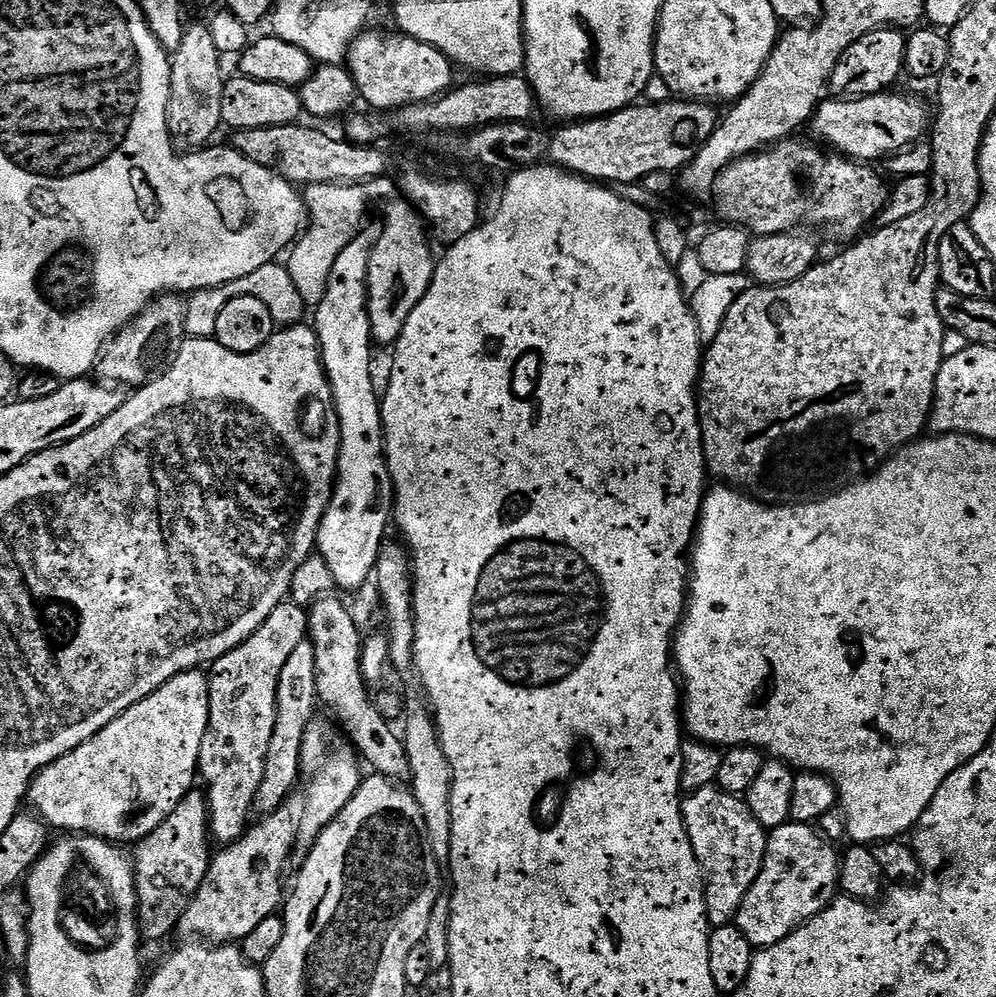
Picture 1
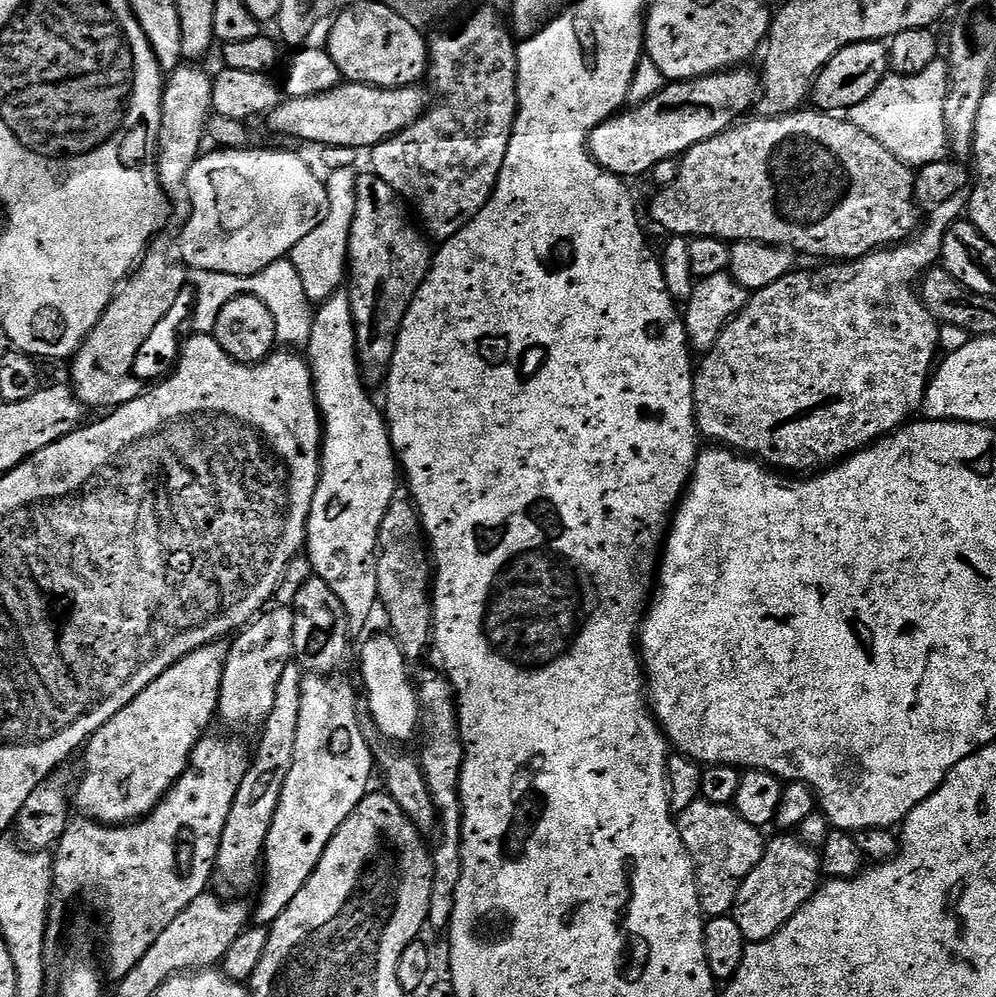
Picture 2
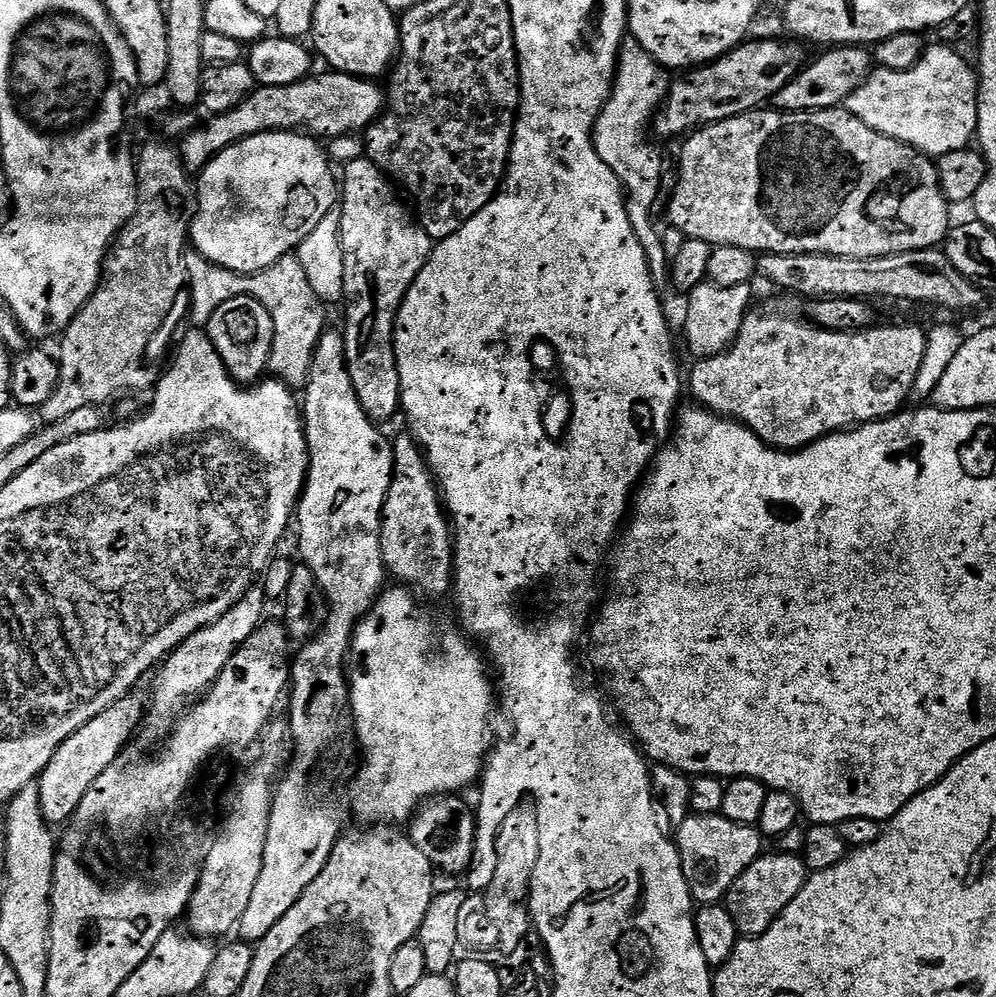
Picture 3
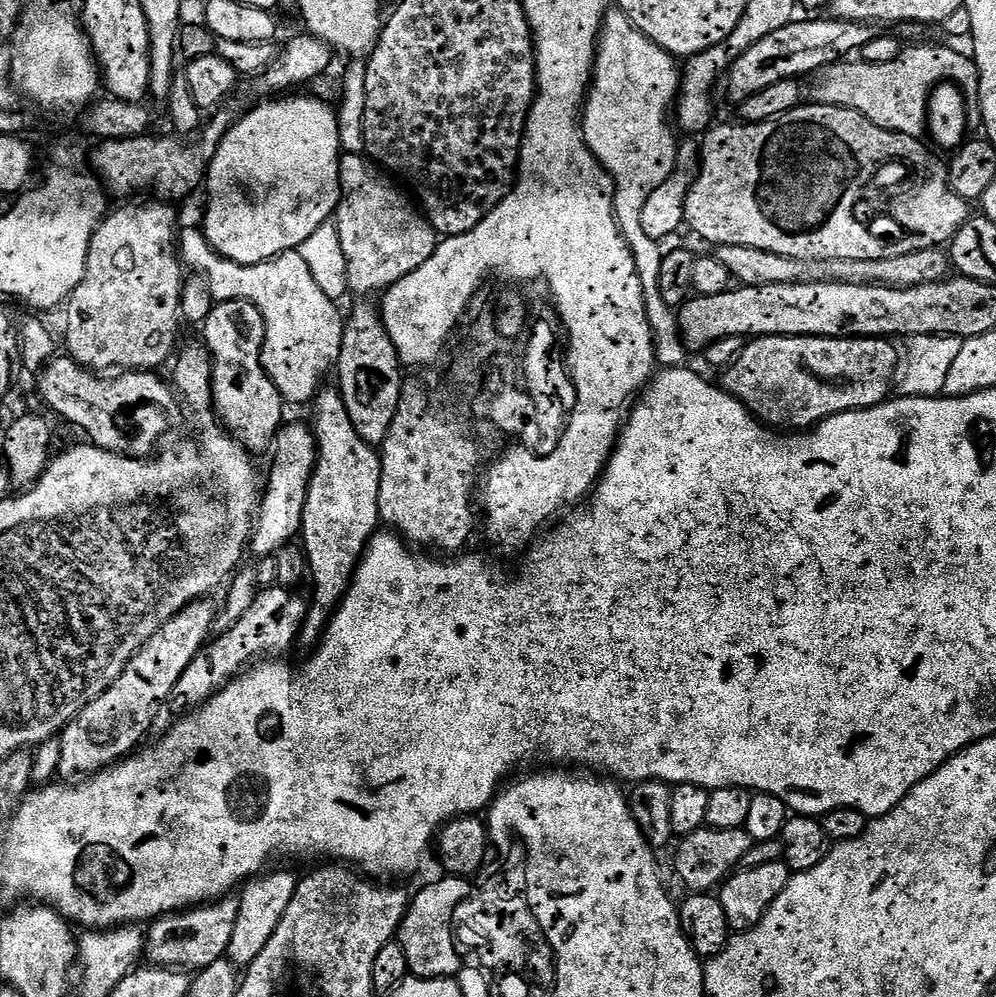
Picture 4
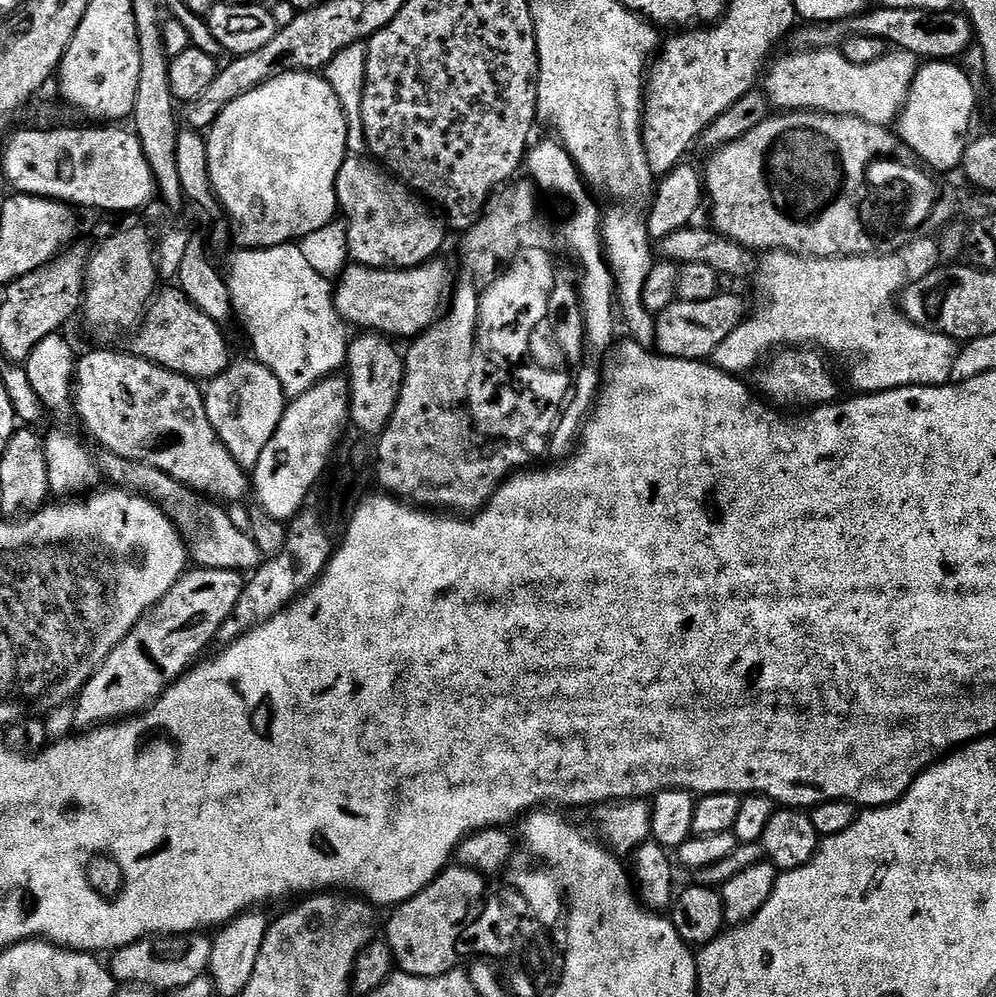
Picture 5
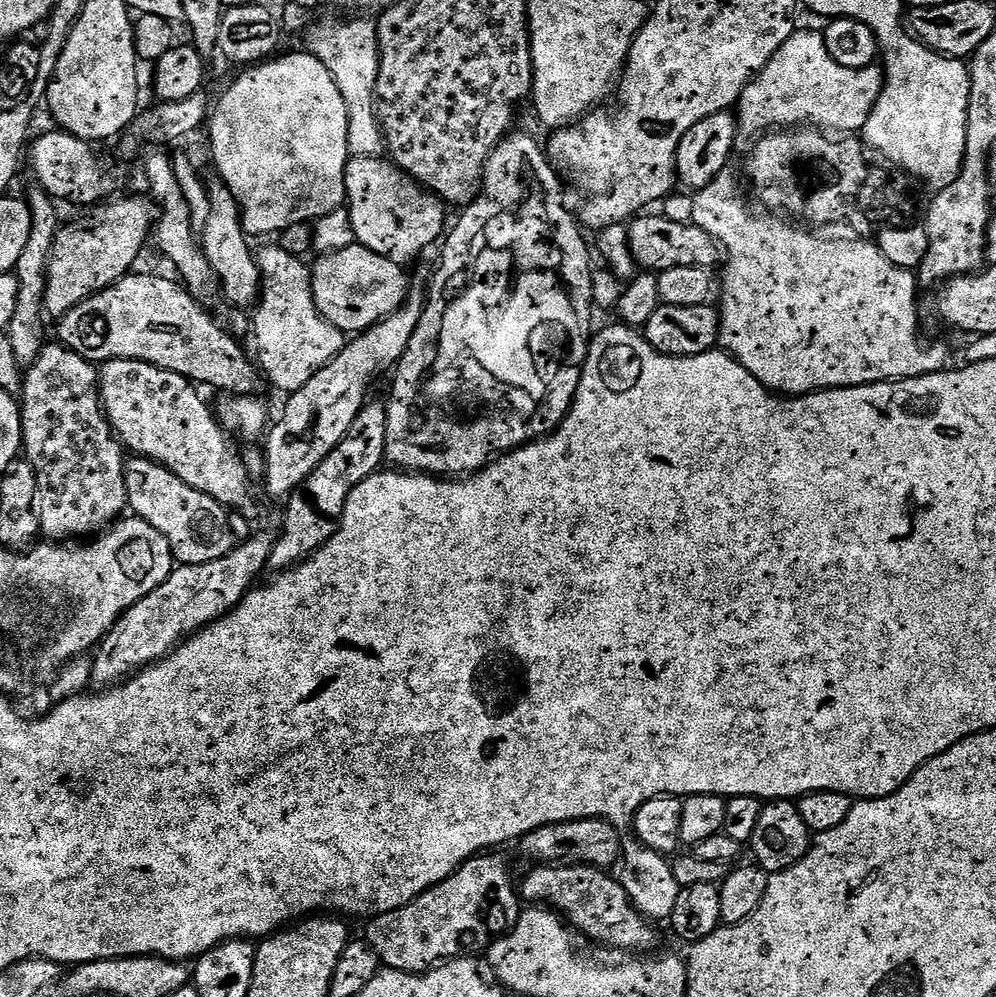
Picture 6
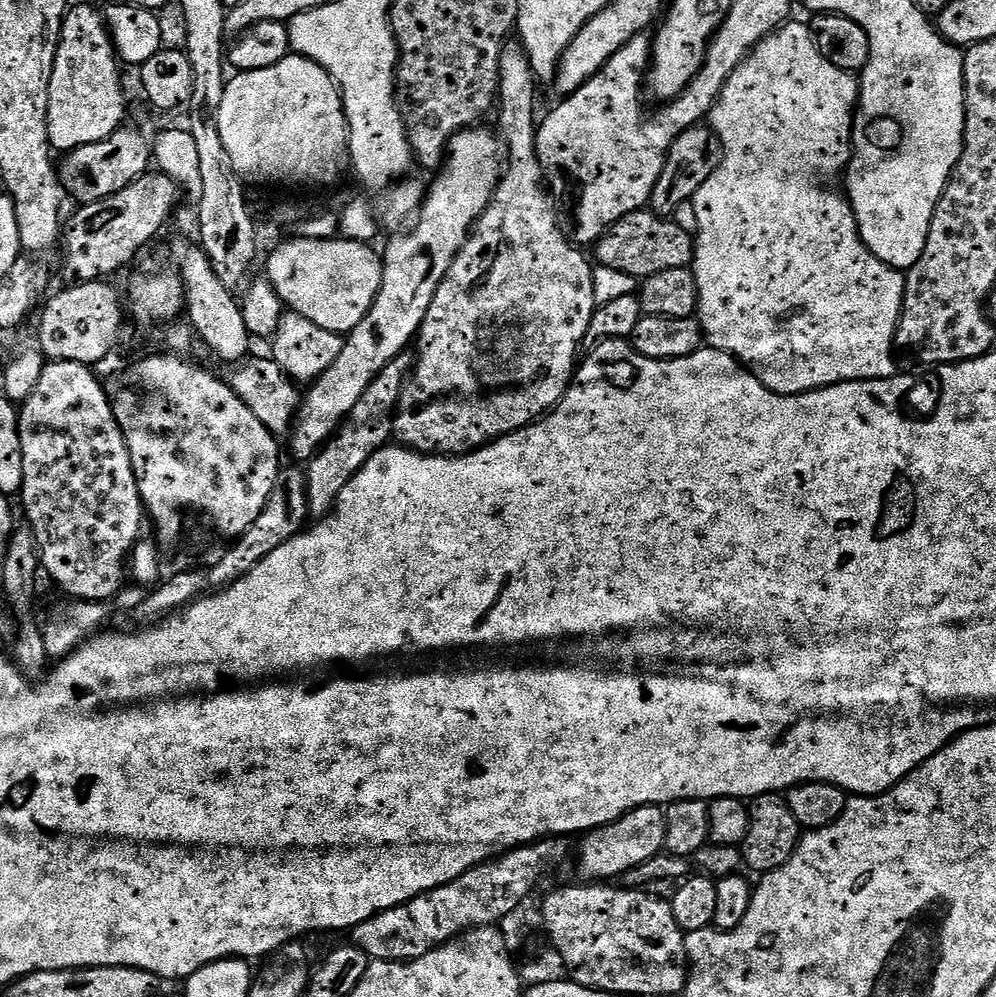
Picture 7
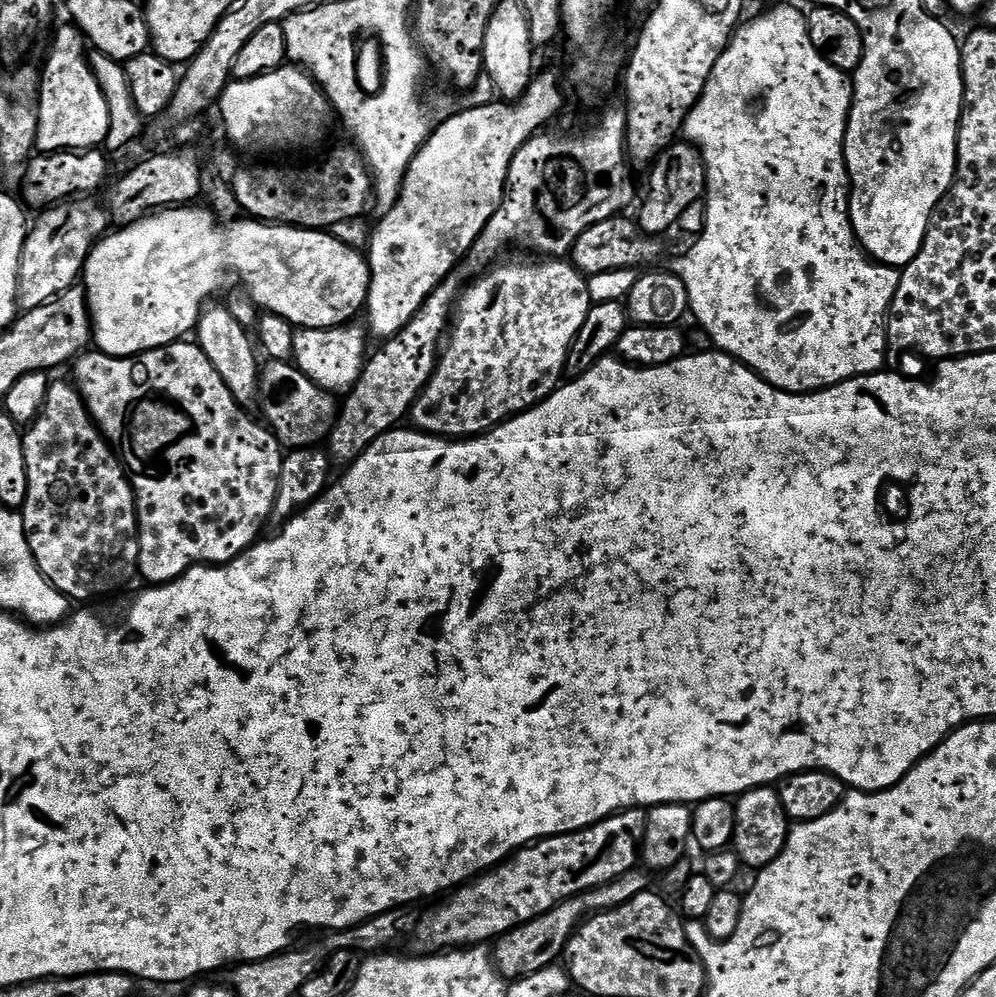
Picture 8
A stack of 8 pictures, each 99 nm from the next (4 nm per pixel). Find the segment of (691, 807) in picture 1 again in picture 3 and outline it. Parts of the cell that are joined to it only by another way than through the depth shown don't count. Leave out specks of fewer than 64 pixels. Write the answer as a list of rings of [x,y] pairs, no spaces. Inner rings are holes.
[[[690,814],[674,837],[676,849],[682,858],[682,874],[690,886],[690,894],[697,905],[718,904],[727,896],[730,886],[762,855],[762,837],[759,827],[730,822],[725,816],[698,816]]]

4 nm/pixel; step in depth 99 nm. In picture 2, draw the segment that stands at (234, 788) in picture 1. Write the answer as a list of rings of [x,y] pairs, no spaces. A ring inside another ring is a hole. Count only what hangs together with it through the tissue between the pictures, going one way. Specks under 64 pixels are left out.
[[[269,607],[247,626],[239,629],[228,649],[220,683],[218,716],[221,721],[224,719],[226,727],[244,732],[247,728],[256,730],[263,725],[270,709],[274,707],[274,690],[278,690],[278,678],[282,678],[282,670],[293,663],[293,646],[294,614],[291,607]]]

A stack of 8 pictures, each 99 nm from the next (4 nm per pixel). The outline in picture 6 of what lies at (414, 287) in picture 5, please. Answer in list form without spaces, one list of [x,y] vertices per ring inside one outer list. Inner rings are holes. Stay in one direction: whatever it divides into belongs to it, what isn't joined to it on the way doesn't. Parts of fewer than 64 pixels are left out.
[[[352,243],[345,249],[329,252],[319,257],[313,268],[310,268],[312,282],[312,297],[326,322],[330,322],[339,332],[345,334],[359,334],[372,328],[379,320],[392,316],[408,299],[410,285],[403,267],[390,258],[382,258],[382,254],[374,254],[374,250],[366,250],[362,245]]]

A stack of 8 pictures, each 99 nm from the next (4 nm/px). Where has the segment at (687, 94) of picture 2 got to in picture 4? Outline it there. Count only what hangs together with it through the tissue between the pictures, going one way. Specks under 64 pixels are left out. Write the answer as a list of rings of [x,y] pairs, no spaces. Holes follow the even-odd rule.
[[[793,19],[791,24],[782,26],[782,30],[774,30],[774,34],[766,34],[762,42],[754,42],[739,56],[733,59],[728,67],[726,79],[722,84],[722,92],[733,100],[736,106],[743,104],[746,98],[758,94],[758,90],[766,90],[766,86],[774,86],[774,82],[811,77],[821,70],[837,63],[841,58],[859,53],[878,34],[877,25],[859,24],[853,20],[800,20]]]

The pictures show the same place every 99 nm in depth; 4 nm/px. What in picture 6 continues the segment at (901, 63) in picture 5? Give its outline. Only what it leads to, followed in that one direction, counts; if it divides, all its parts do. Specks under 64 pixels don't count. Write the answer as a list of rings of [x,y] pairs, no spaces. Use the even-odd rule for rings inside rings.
[[[793,32],[788,41],[770,58],[770,62],[760,71],[752,83],[740,95],[738,101],[738,124],[744,128],[764,128],[760,130],[787,129],[789,126],[815,126],[820,130],[837,128],[840,134],[856,134],[864,129],[870,114],[874,110],[880,92],[884,89],[885,75],[879,67],[873,66],[862,70],[850,70],[850,66],[838,66],[826,50],[823,35],[817,32]]]

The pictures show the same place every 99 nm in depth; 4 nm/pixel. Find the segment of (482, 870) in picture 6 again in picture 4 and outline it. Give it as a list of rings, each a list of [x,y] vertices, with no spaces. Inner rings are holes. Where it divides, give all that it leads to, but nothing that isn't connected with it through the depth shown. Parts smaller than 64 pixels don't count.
[[[445,875],[443,879],[426,885],[417,896],[413,895],[409,899],[398,933],[398,943],[402,950],[406,950],[409,973],[421,976],[423,980],[456,978],[459,977],[462,967],[461,953],[450,930],[450,918],[458,904],[470,896],[469,881],[456,875]]]

